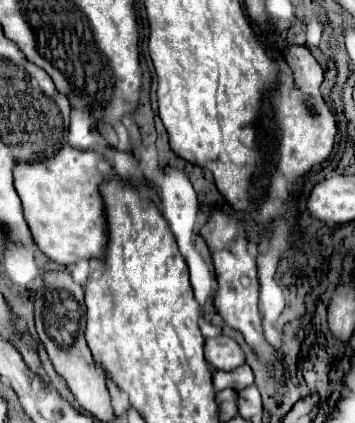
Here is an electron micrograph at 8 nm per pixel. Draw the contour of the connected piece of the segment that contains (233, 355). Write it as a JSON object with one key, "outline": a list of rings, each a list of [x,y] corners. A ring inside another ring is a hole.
{"outline":[[[225,335],[205,339],[205,359],[209,361],[211,367],[223,371],[231,371],[245,363],[245,355],[241,347],[231,337]]]}

